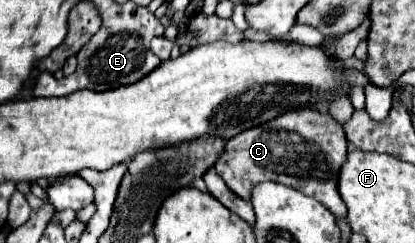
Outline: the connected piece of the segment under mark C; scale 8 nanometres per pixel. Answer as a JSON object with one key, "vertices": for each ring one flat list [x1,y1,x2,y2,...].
{"vertices":[[289,111,265,127,253,127,241,135,235,135,225,143,225,151,215,163,217,173,227,187,239,197,249,199,253,185,261,181,277,181,299,189,301,193,315,197,333,215,345,217,345,203,337,195,337,171,347,159,347,139,343,127,331,117,319,111]]}

